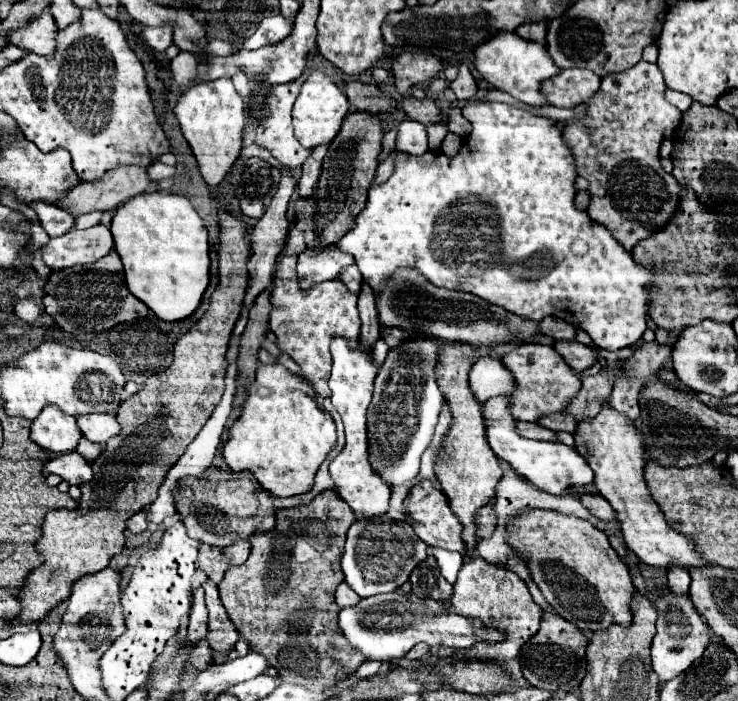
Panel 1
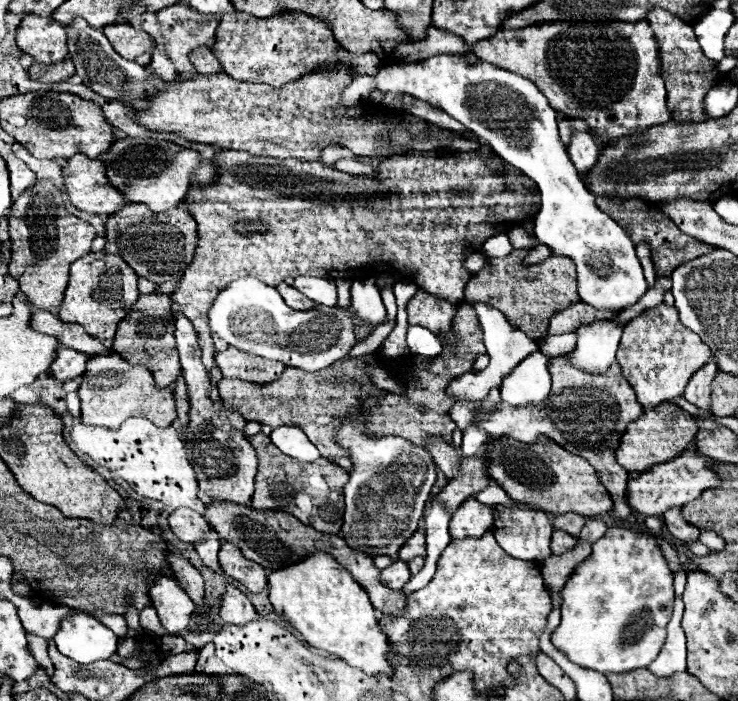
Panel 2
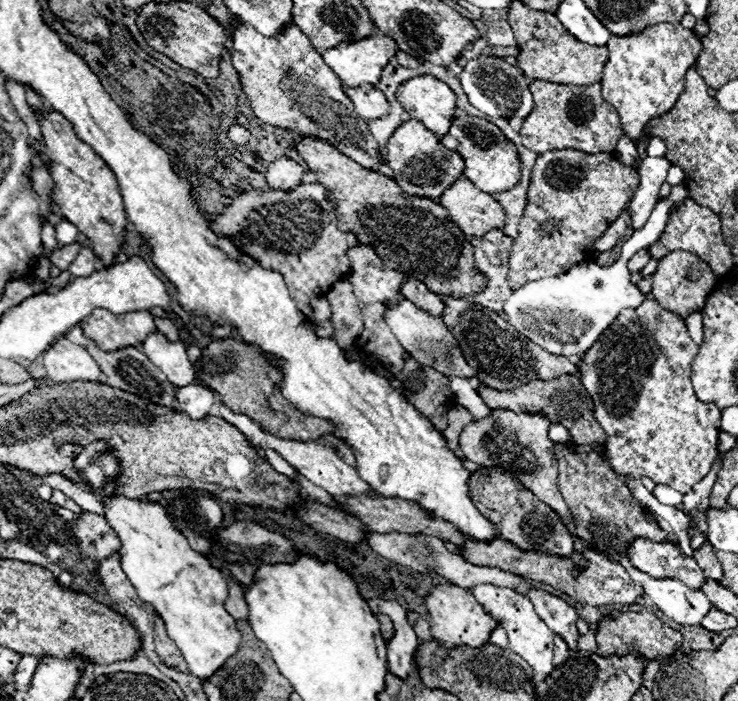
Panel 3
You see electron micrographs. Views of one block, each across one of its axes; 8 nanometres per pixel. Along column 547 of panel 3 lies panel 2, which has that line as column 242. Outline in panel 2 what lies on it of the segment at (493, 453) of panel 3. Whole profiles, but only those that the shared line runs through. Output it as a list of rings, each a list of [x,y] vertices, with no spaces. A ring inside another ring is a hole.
[[[176,312],[176,346],[180,352],[180,362],[182,362],[182,376],[174,382],[174,394],[178,400],[178,418],[182,426],[186,426],[184,432],[184,446],[186,446],[186,456],[190,464],[196,470],[198,478],[198,498],[208,504],[210,500],[232,500],[236,504],[248,504],[254,492],[254,476],[258,468],[258,456],[244,434],[246,420],[242,420],[238,410],[228,408],[222,400],[212,400],[210,390],[210,376],[200,360],[200,346],[198,346],[198,336],[194,332],[192,322]],[[186,380],[186,382],[184,382]],[[186,384],[188,384],[188,394],[186,394]],[[190,400],[190,404],[188,404]],[[190,410],[190,412],[188,412]],[[190,418],[190,420],[188,420]]]

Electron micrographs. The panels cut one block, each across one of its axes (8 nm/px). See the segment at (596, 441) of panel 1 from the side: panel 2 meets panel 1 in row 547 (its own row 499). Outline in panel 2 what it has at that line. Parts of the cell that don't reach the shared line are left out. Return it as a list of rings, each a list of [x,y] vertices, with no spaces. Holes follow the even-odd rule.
[[[686,450],[684,454],[680,454],[678,458],[674,458],[670,462],[656,464],[652,470],[648,470],[628,482],[628,504],[636,512],[642,512],[646,516],[662,516],[668,508],[684,506],[684,504],[696,500],[704,490],[720,486],[718,484],[720,478],[708,466],[710,462],[712,460],[708,456]]]

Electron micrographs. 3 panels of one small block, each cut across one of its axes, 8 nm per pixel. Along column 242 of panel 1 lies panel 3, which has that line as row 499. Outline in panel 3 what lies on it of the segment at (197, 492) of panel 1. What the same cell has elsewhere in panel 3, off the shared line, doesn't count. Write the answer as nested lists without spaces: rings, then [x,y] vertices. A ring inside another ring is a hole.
[[[482,468],[470,476],[468,488],[474,506],[498,528],[504,540],[516,544],[520,550],[542,550],[550,556],[572,556],[574,536],[562,524],[558,514],[504,470]]]

